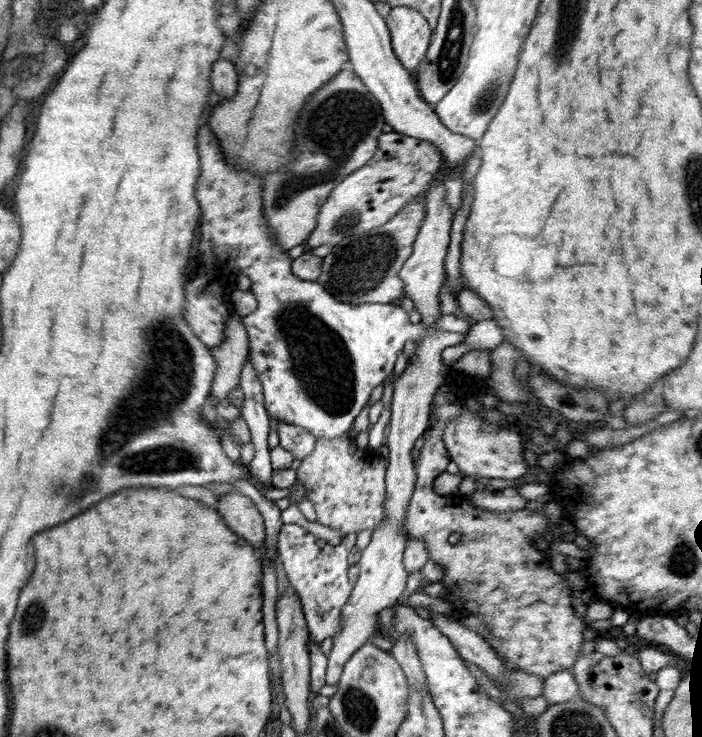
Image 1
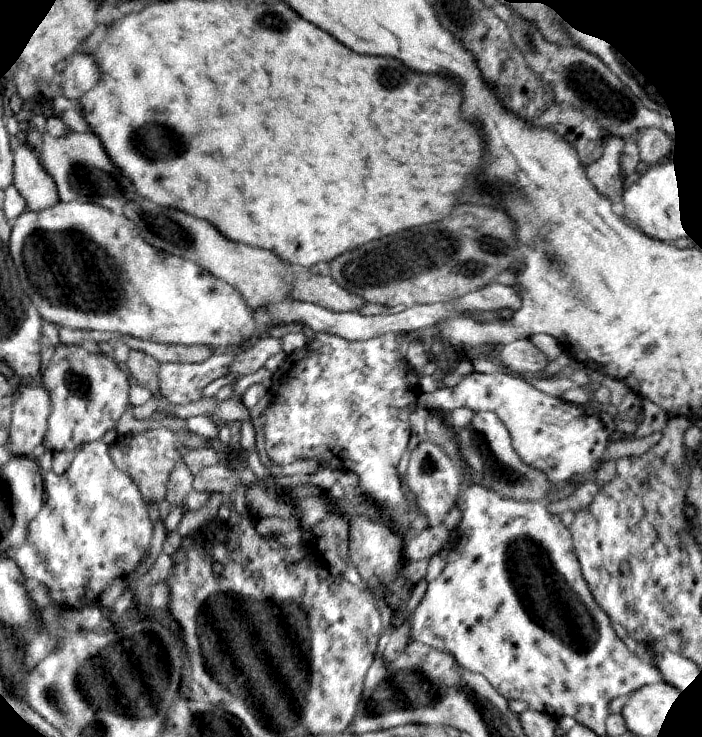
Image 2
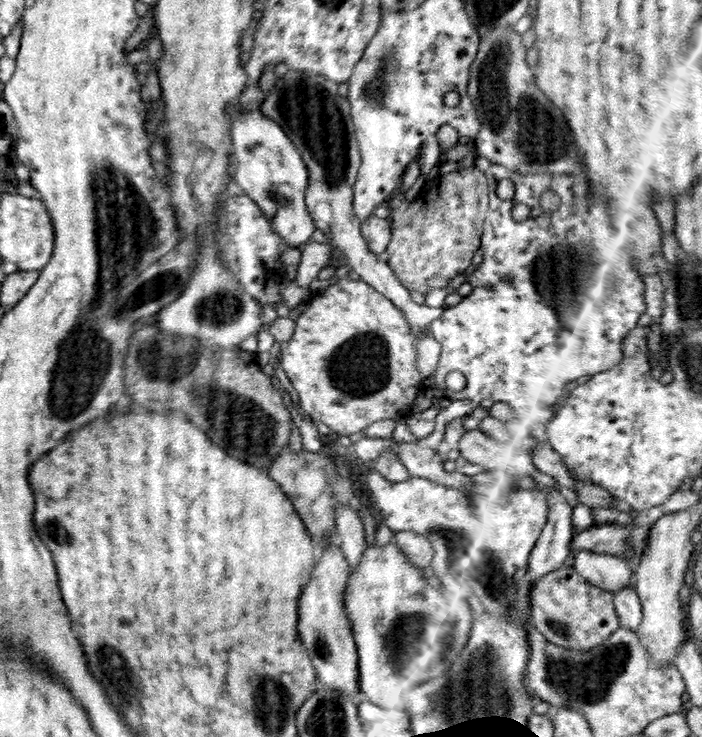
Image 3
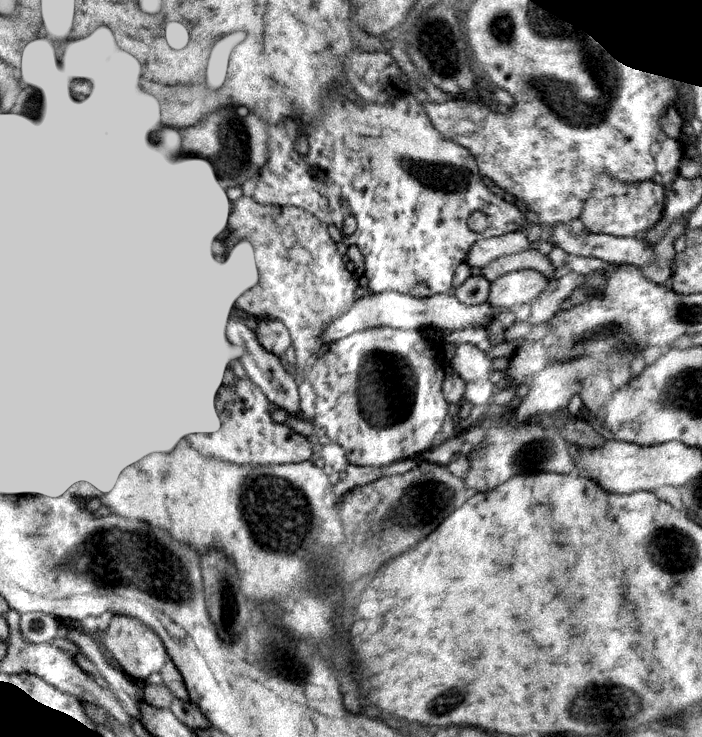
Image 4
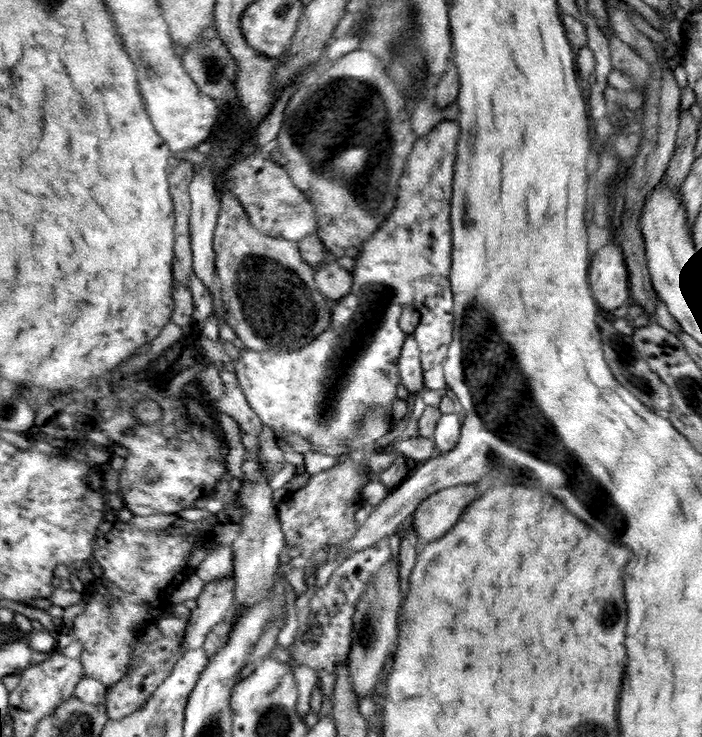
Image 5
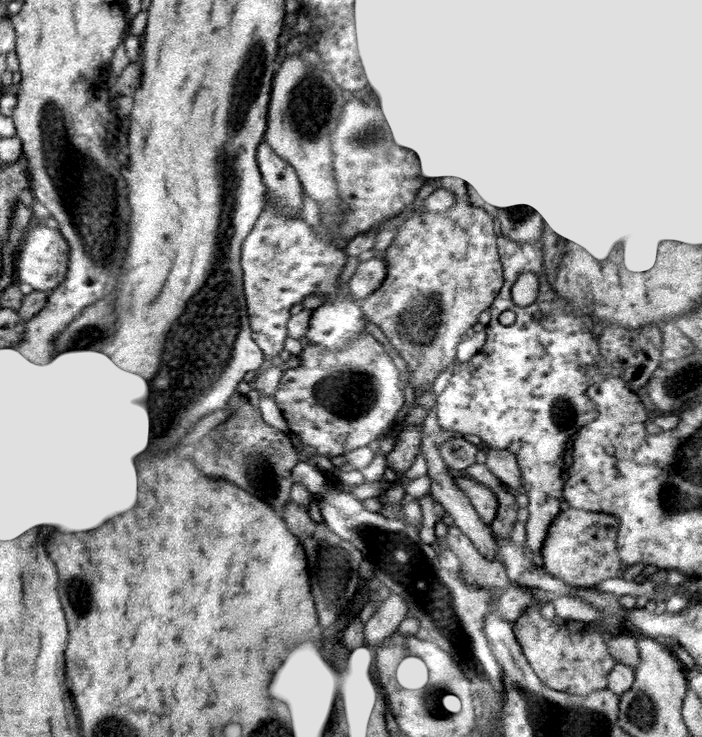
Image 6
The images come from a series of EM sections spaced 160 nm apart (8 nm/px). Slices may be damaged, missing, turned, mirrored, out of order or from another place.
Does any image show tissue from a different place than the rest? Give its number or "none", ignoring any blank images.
none

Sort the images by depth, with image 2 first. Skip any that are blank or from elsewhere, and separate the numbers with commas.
2, 3, 4, 6, 5, 1

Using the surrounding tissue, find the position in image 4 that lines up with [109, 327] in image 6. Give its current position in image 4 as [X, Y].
[228, 608]

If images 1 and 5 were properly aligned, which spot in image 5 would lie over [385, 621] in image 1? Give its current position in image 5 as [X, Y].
[245, 644]

